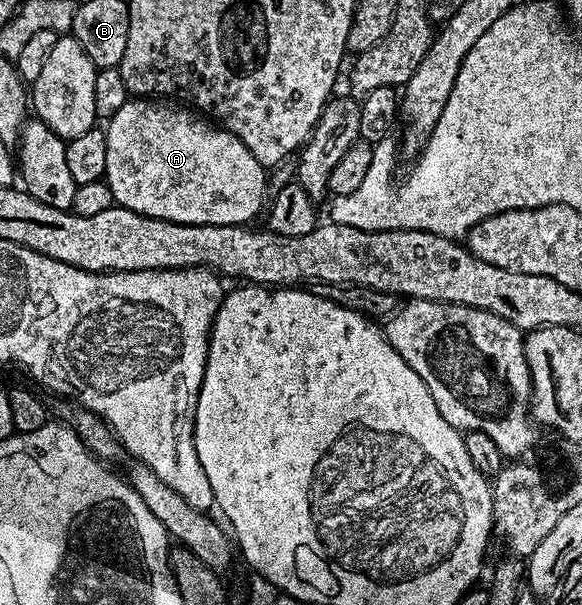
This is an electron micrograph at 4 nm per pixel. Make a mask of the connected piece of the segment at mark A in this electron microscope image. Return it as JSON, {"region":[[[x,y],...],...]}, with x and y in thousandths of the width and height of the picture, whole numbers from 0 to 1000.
{"region":[[[225,162],[206,175],[206,182],[199,182],[179,217],[186,235],[186,274],[179,296],[189,306],[196,336],[204,344],[297,370],[423,374],[448,344],[452,349],[459,336],[460,284],[447,268],[440,268],[440,261],[433,261],[433,248],[426,248],[412,228],[335,188],[325,177],[299,169],[273,169],[265,162]]]}

